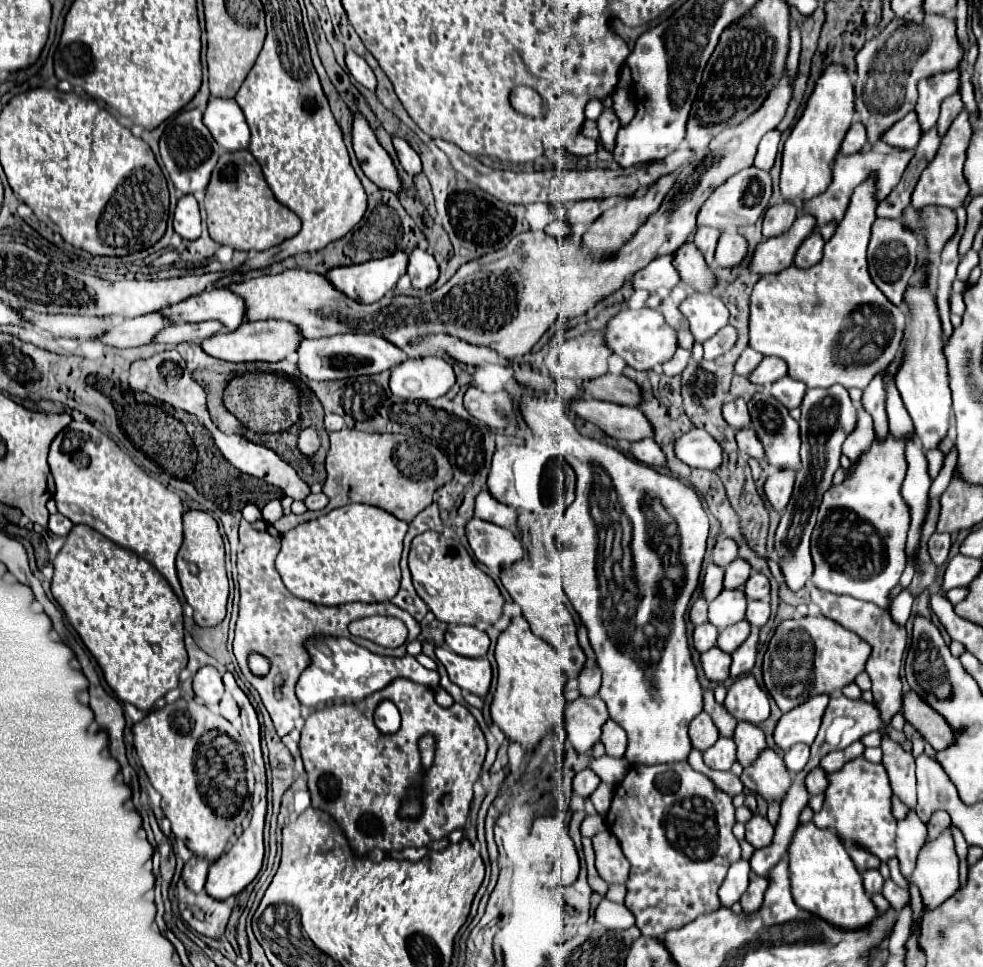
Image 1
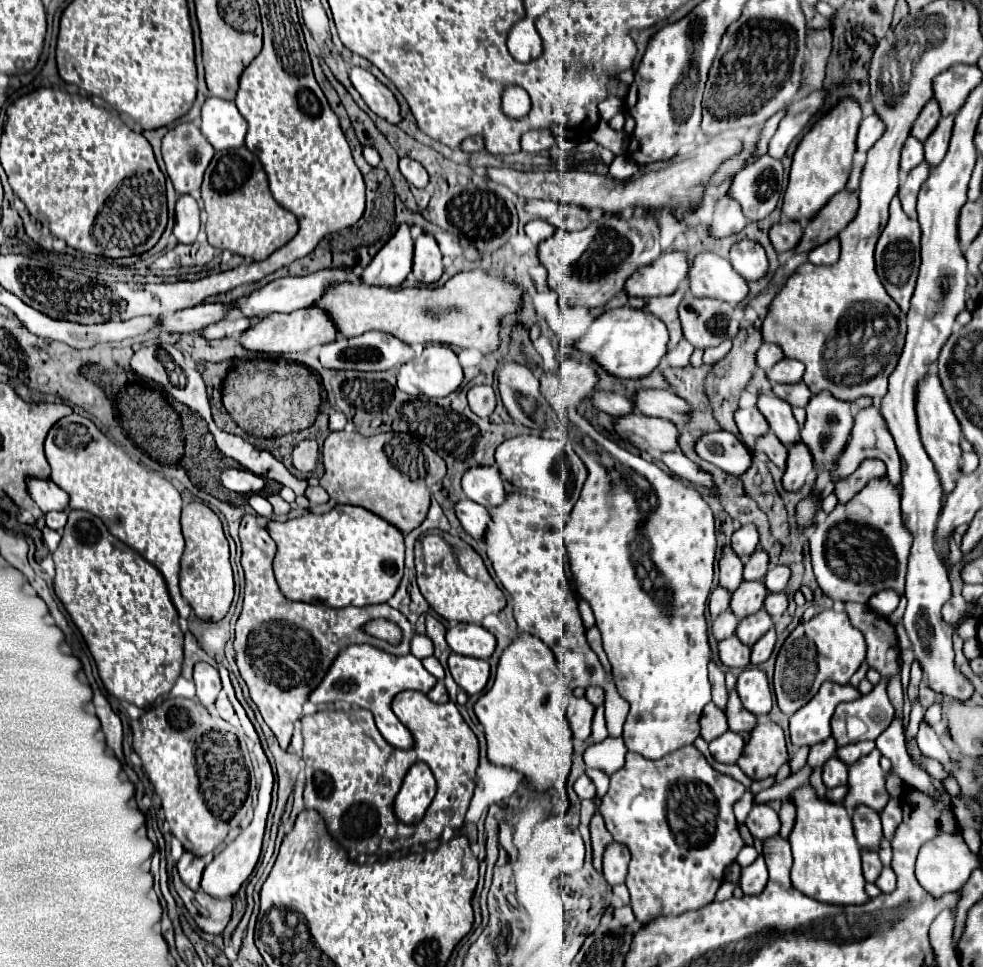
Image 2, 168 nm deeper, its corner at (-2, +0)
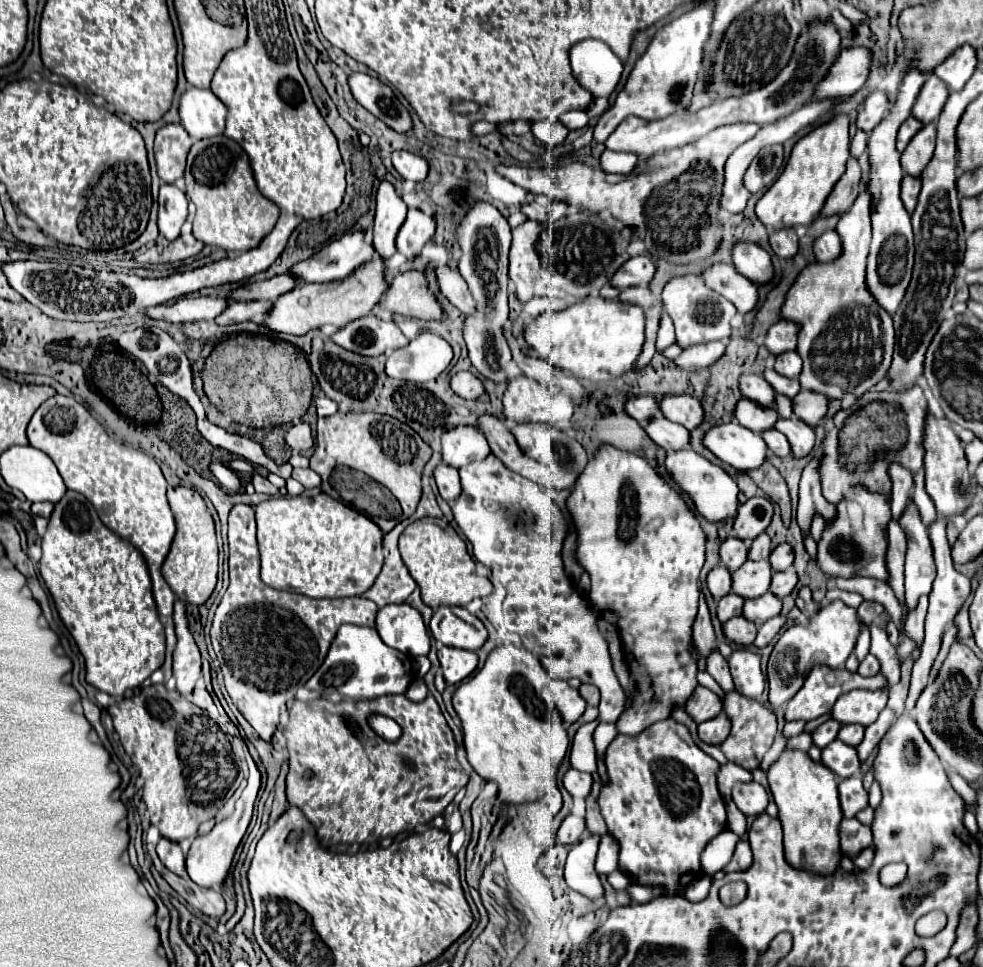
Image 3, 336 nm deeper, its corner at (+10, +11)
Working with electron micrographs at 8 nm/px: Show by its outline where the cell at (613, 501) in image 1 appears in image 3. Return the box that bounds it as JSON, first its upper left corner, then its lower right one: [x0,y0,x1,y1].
[568,446,704,734]

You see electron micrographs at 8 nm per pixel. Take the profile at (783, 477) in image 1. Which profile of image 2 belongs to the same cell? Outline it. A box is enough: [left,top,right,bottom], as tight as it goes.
[782,445,814,491]

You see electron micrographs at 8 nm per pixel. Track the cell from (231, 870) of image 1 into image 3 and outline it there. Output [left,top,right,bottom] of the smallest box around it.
[186,772,260,888]

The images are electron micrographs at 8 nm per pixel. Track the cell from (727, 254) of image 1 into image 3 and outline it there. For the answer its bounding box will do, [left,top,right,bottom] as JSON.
[732,242,774,284]

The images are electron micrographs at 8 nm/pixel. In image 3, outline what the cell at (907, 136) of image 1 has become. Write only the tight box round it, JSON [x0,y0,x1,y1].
[914,76,948,124]

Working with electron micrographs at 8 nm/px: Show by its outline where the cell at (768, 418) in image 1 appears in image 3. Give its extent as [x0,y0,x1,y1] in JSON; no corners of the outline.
[740,372,774,406]

